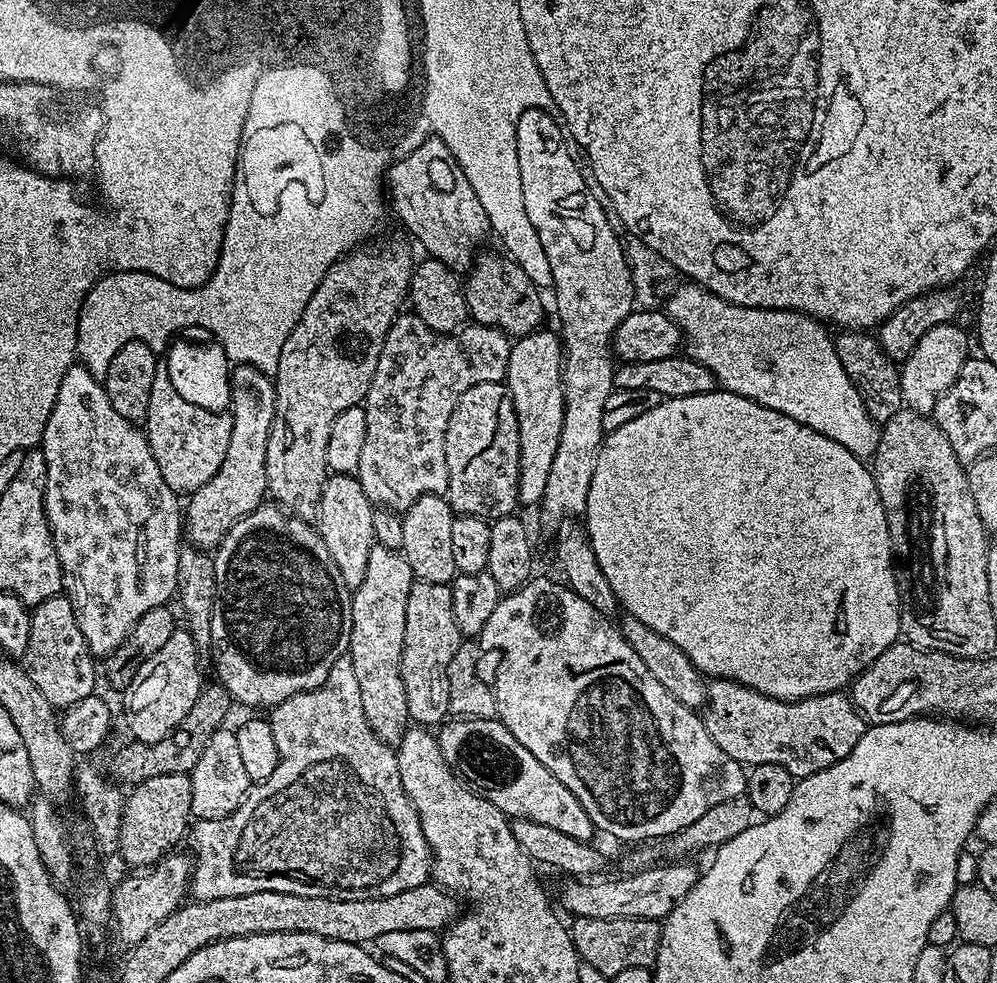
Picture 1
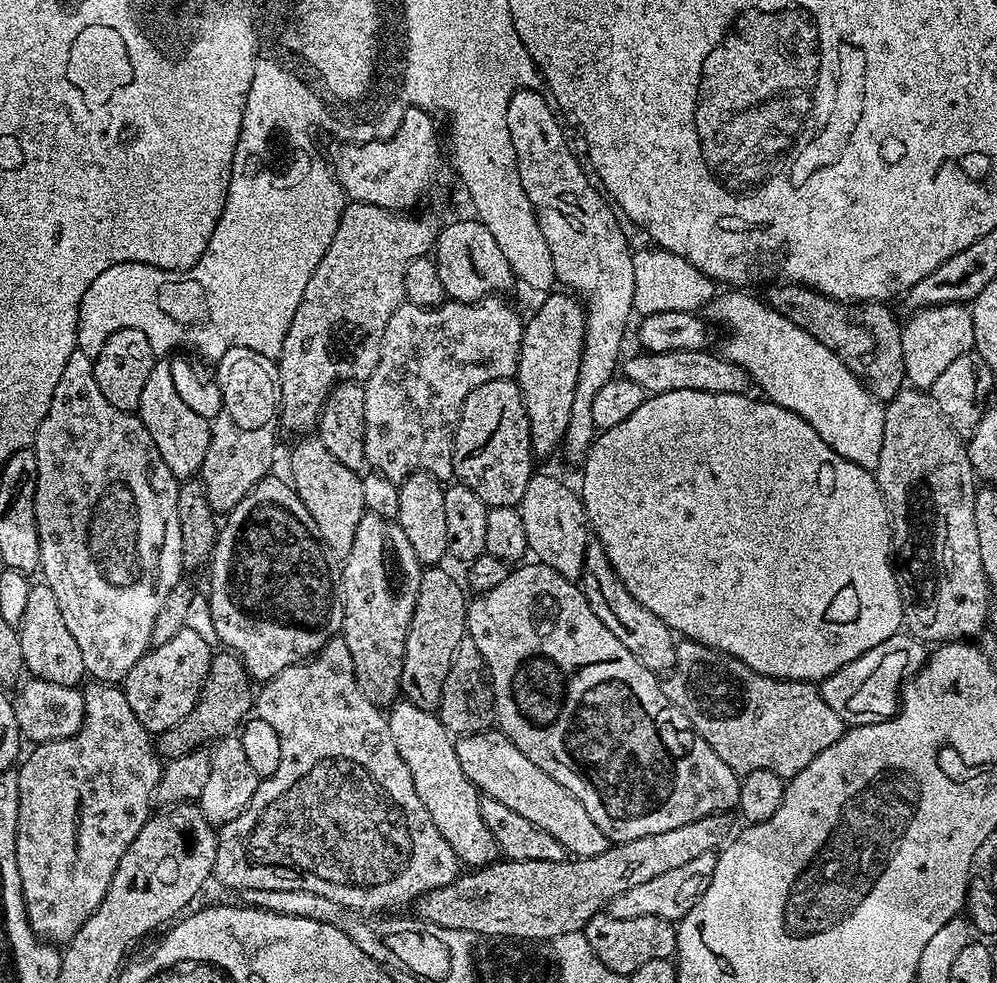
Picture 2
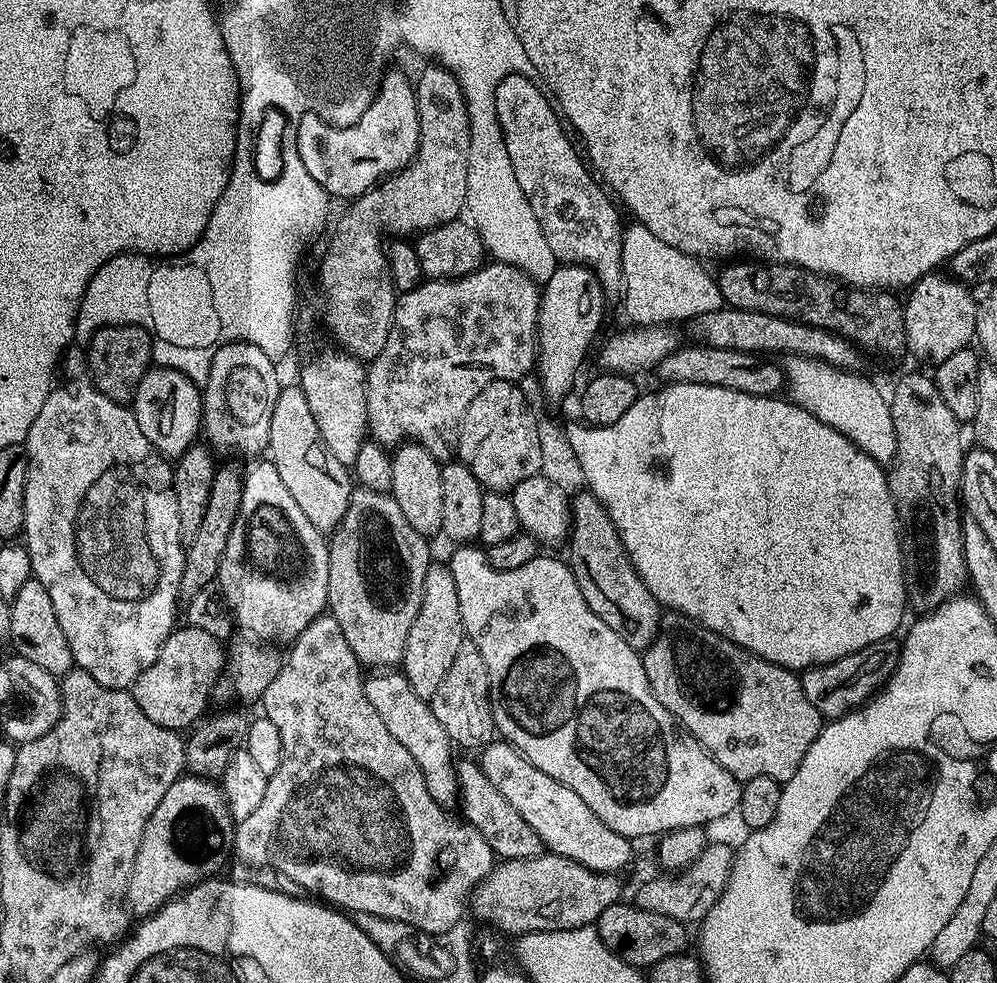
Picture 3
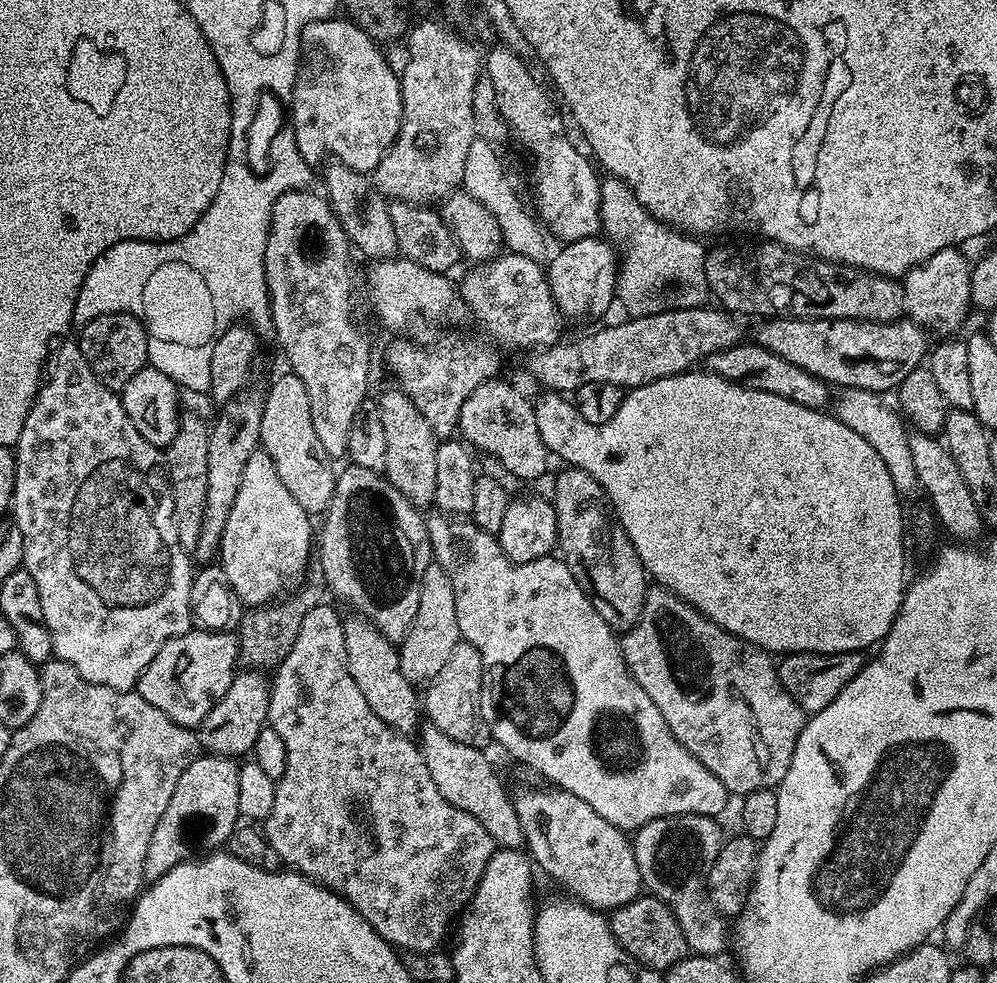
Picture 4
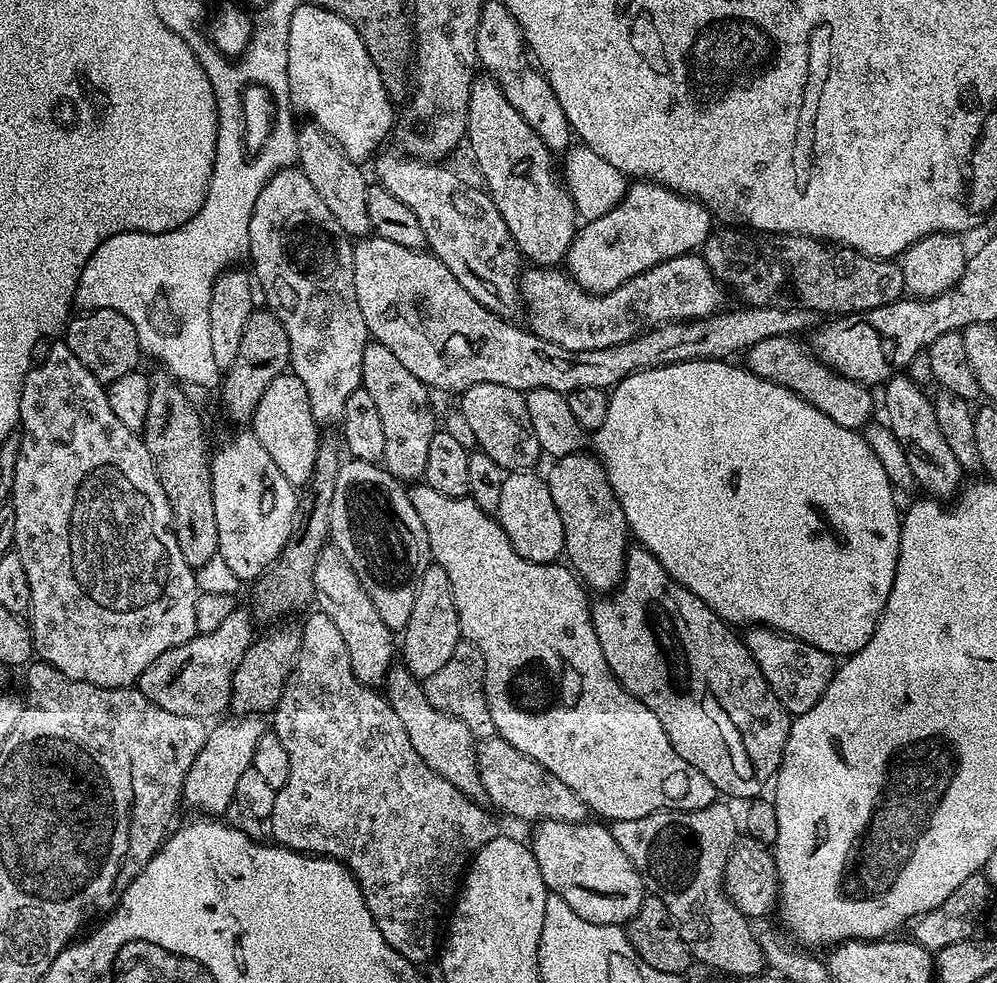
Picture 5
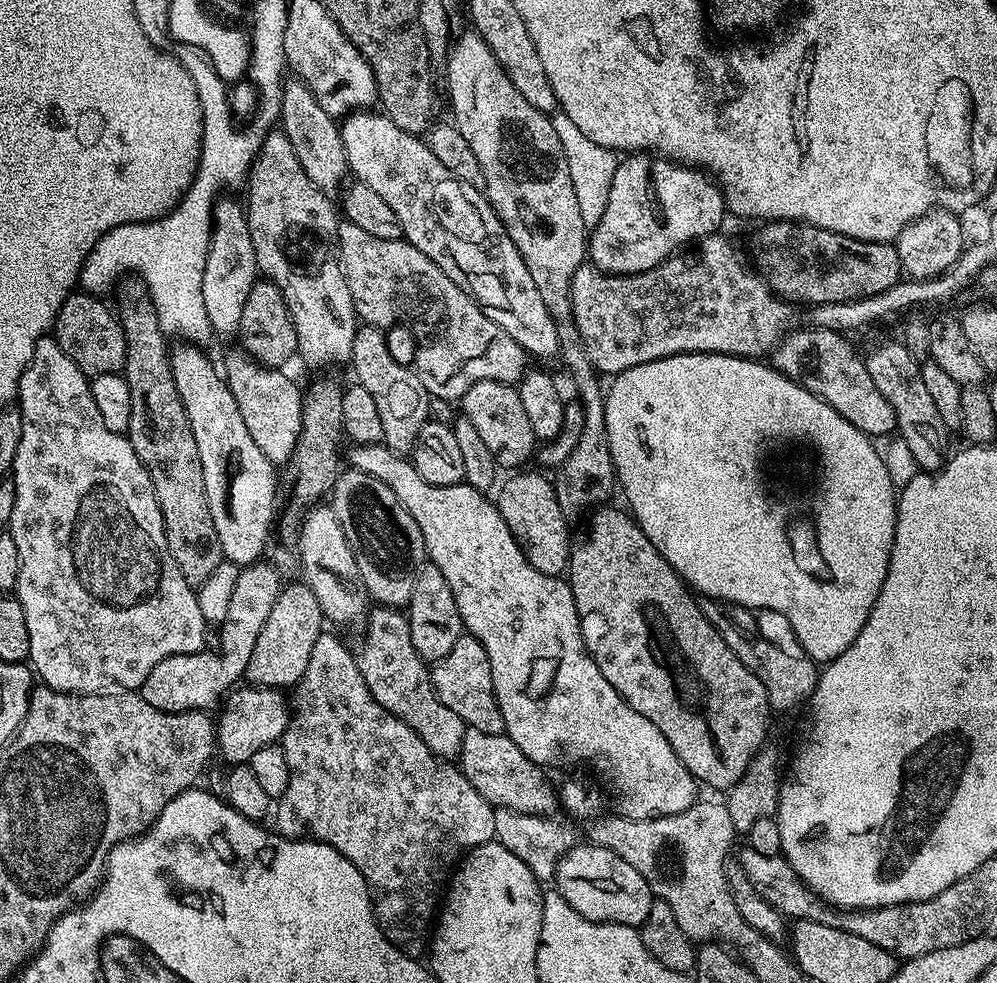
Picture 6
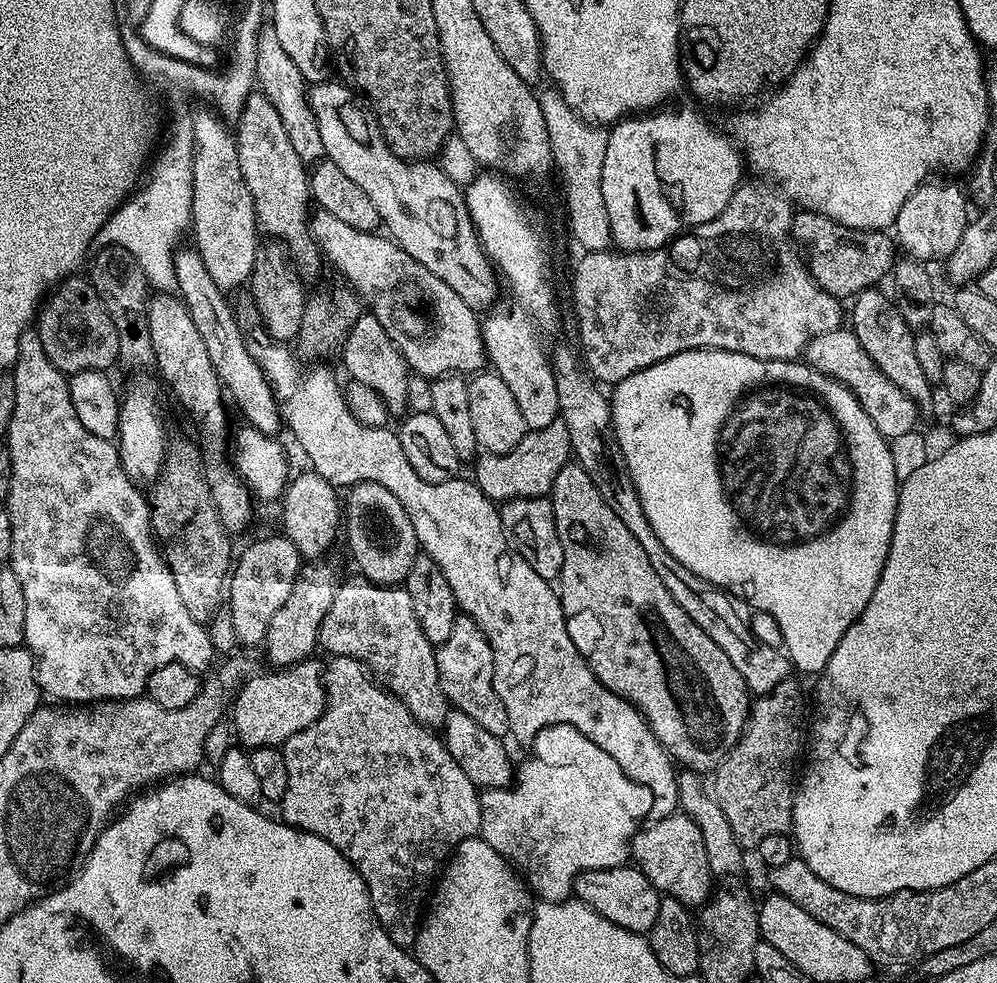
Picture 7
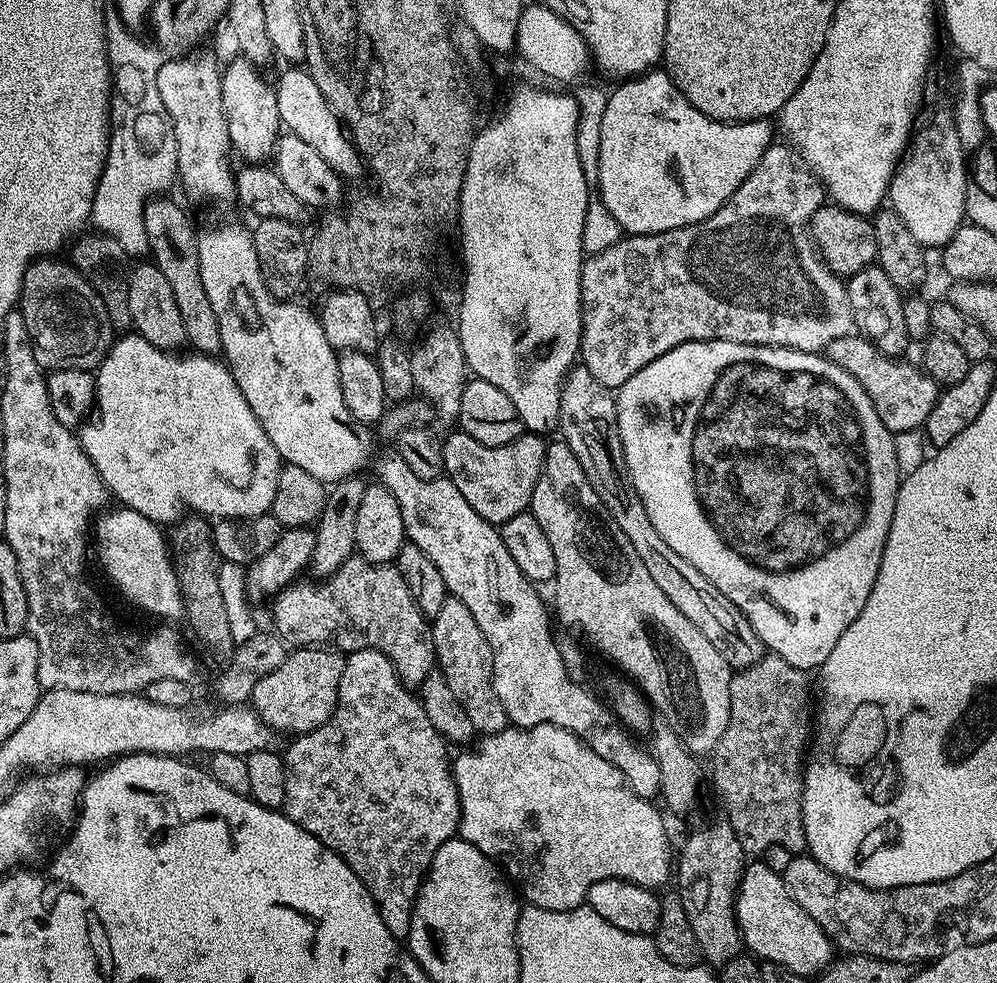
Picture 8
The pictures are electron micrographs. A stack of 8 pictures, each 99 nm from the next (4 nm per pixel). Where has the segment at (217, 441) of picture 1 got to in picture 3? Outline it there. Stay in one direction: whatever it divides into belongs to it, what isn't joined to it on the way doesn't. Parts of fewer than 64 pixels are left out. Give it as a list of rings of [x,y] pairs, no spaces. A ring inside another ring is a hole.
[[[149,367],[138,382],[136,394],[130,401],[136,421],[146,438],[165,458],[179,458],[197,443],[202,432],[202,392],[192,379],[173,368]]]

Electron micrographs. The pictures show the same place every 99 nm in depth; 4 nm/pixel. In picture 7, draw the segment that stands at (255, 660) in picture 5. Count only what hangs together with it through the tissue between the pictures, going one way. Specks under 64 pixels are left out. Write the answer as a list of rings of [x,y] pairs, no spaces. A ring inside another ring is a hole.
[[[308,562],[301,567],[300,574],[294,582],[294,590],[290,590],[286,602],[282,602],[278,614],[270,618],[270,626],[264,635],[262,651],[268,655],[273,669],[288,668],[309,659],[312,651],[317,651],[320,643],[320,627],[322,618],[326,618],[326,610],[330,610],[330,602],[334,602],[334,594],[338,587],[336,568],[324,562]]]

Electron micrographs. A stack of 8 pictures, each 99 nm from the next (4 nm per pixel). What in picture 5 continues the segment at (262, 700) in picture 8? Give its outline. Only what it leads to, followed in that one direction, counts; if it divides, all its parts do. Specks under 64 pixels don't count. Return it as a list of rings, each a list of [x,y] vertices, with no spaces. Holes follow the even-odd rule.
[[[244,714],[232,719],[236,720],[221,719],[216,722],[221,724],[213,723],[209,727],[206,742],[198,758],[194,758],[194,766],[190,766],[186,774],[183,803],[197,808],[200,811],[197,813],[208,818],[223,817],[223,812],[228,807],[233,807],[238,790],[238,778],[242,778],[242,774],[246,774],[246,770],[251,768],[254,746],[258,746],[258,738],[262,738],[266,730],[265,717],[260,714]]]

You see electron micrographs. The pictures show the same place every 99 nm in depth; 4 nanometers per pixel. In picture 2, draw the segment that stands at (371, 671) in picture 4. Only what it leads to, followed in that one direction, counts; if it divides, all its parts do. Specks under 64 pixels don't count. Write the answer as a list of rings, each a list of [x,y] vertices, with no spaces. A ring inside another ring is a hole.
[[[405,699],[393,703],[386,715],[390,738],[394,738],[394,746],[398,746],[398,754],[402,754],[402,762],[406,762],[410,778],[414,778],[414,790],[418,790],[422,806],[426,806],[442,838],[450,842],[461,865],[475,870],[493,863],[498,856],[494,834],[490,834],[486,822],[482,822],[481,793],[477,792],[470,778],[462,774],[453,733],[444,727],[436,712],[422,710]]]

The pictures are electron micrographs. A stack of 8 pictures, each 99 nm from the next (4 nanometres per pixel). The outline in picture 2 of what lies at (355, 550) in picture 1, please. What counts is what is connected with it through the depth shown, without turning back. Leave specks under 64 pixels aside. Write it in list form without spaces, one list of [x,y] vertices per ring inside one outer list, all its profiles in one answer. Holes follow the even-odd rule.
[[[300,438],[292,448],[292,476],[290,483],[296,490],[296,496],[310,510],[310,518],[314,518],[316,535],[319,536],[329,553],[337,557],[347,556],[350,546],[354,546],[354,530],[358,530],[358,522],[365,514],[362,498],[362,479],[351,472],[318,438]]]

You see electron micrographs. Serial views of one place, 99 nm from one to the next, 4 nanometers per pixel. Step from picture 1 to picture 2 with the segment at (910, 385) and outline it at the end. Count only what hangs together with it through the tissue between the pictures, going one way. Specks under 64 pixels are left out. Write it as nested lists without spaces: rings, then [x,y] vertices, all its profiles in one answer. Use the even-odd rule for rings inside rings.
[[[940,304],[938,307],[915,311],[910,320],[904,320],[900,329],[904,375],[913,388],[930,390],[934,381],[946,371],[946,366],[962,354],[976,347],[971,311],[962,304]]]

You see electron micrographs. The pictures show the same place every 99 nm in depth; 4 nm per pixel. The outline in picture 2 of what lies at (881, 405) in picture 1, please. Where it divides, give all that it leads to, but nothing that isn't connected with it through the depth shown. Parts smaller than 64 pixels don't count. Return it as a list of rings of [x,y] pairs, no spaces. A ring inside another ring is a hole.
[[[791,282],[773,283],[766,303],[790,322],[802,326],[818,342],[822,342],[860,379],[864,389],[881,402],[893,400],[905,387],[904,355],[900,341],[901,321],[884,302],[845,302],[824,296],[813,288]]]

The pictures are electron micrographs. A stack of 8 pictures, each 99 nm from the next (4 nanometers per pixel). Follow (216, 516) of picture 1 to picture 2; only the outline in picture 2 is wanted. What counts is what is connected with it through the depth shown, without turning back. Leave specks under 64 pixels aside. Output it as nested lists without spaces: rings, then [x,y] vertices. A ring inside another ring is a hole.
[[[231,348],[222,354],[215,365],[215,384],[221,390],[221,409],[216,417],[210,420],[212,437],[204,465],[198,473],[204,485],[204,493],[208,505],[216,514],[231,512],[242,498],[250,494],[250,490],[265,476],[273,471],[272,459],[276,456],[276,428],[280,419],[280,366],[276,360],[266,358],[266,354],[258,354],[258,350]]]

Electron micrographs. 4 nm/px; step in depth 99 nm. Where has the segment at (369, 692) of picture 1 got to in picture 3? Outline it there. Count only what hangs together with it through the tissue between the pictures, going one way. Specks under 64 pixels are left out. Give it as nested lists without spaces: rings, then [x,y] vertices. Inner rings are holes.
[[[353,487],[346,514],[331,533],[328,545],[328,608],[338,626],[342,626],[342,634],[346,634],[346,642],[350,642],[350,650],[354,650],[361,665],[373,664],[371,667],[376,670],[392,670],[403,661],[410,626],[422,606],[422,582],[426,582],[426,570],[430,563],[428,544],[425,536],[406,522],[406,514],[402,514],[391,494]]]

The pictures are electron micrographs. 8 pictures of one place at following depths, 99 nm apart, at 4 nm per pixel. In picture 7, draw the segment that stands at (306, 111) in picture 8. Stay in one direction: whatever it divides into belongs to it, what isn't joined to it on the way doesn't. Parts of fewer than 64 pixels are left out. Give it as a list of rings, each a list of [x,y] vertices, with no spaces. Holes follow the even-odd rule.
[[[313,83],[308,93],[308,101],[322,136],[324,156],[332,160],[334,166],[338,166],[338,170],[346,174],[346,178],[351,178],[362,189],[362,194],[370,198],[370,202],[374,202],[374,210],[378,210],[383,227],[388,227],[387,235],[396,241],[399,248],[406,250],[406,254],[410,254],[414,262],[422,262],[422,266],[426,266],[430,274],[438,274],[438,278],[442,278],[442,282],[446,282],[446,286],[450,286],[450,290],[454,290],[454,294],[458,294],[458,298],[462,298],[462,302],[466,302],[471,308],[491,309],[498,300],[498,272],[484,253],[484,247],[476,233],[476,224],[468,213],[461,185],[456,185],[438,165],[432,164],[436,162],[405,160],[403,156],[393,152],[392,147],[384,142],[380,123],[375,115],[365,105],[365,109],[360,105],[361,97],[351,87],[348,89],[340,84],[328,83]]]

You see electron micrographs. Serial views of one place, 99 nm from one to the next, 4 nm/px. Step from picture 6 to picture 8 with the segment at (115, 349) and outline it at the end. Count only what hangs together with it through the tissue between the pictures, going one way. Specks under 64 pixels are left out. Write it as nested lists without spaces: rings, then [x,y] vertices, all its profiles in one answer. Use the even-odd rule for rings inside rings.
[[[41,257],[23,276],[18,310],[23,316],[35,360],[43,371],[98,368],[114,342],[114,329],[101,296],[75,267],[60,258]]]

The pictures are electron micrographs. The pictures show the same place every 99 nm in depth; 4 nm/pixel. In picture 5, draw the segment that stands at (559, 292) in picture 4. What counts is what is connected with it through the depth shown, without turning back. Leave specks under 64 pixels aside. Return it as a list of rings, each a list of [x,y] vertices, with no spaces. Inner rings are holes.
[[[636,182],[628,189],[622,202],[610,214],[594,218],[579,225],[578,231],[568,248],[566,271],[578,286],[597,294],[618,290],[630,278],[649,272],[654,265],[675,256],[695,253],[714,231],[714,217],[698,200],[672,192],[662,184]]]

